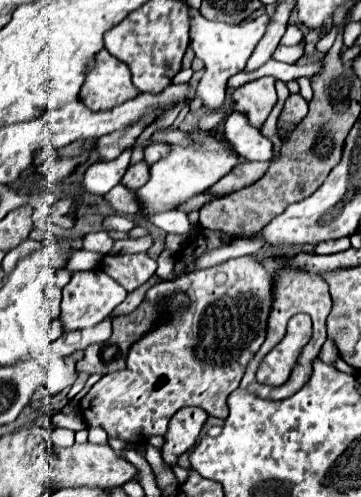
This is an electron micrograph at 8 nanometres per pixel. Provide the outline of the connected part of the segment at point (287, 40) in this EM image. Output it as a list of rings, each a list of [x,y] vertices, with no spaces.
[[[288,24],[286,34],[282,36],[282,40],[280,40],[280,42],[282,42],[284,46],[292,46],[292,44],[298,44],[302,38],[304,38],[302,30],[300,30],[298,26],[294,26],[294,24]]]

